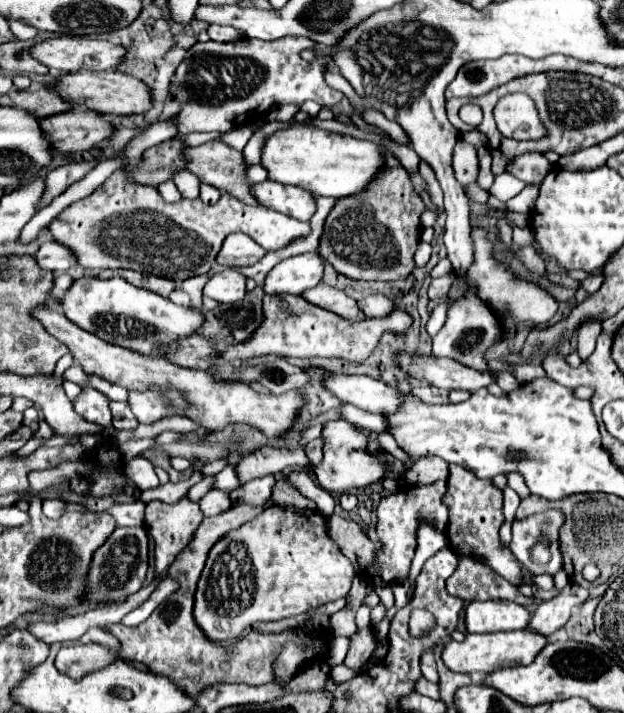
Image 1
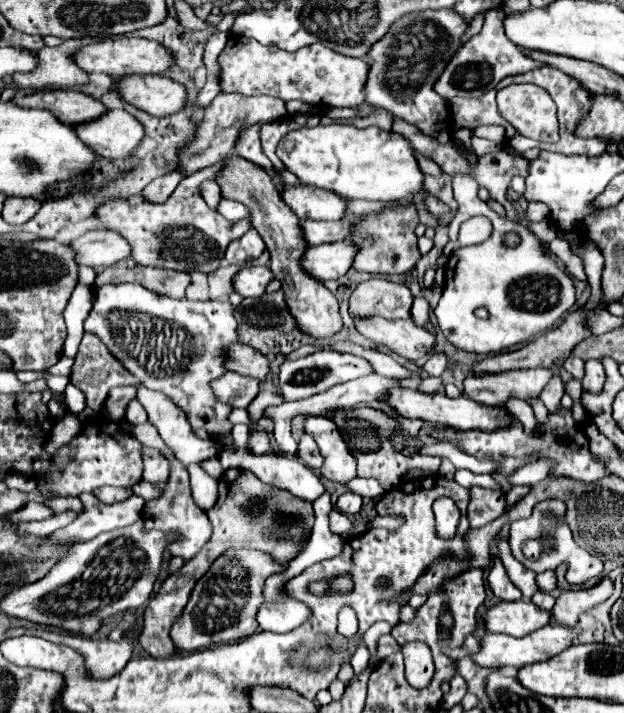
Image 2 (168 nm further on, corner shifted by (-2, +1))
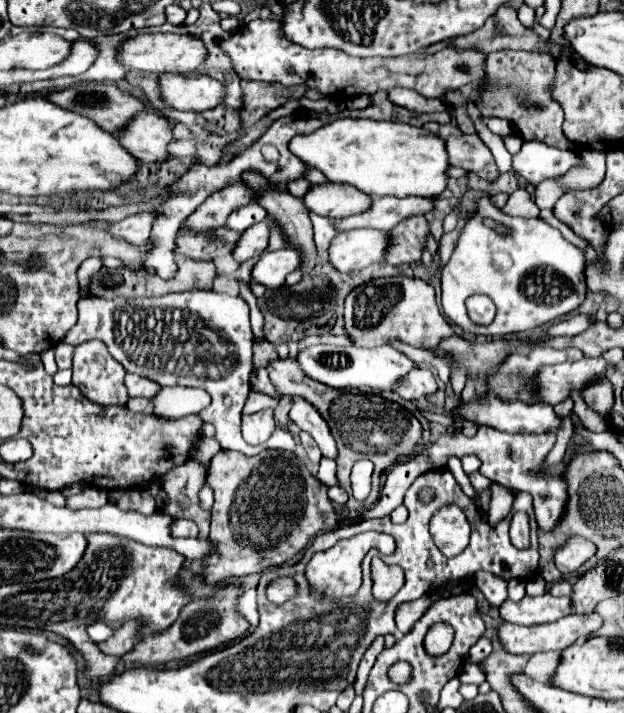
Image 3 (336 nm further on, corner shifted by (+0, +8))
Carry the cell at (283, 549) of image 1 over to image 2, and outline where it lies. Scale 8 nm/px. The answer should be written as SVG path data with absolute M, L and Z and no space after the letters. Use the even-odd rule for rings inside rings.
M226 551L212 563L208 573L194 585L188 605L182 615L172 625L170 637L178 653L194 653L210 645L222 645L230 641L240 641L248 635L254 635L258 629L256 613L262 605L262 587L266 577L282 571L278 563L264 555L262 551Z

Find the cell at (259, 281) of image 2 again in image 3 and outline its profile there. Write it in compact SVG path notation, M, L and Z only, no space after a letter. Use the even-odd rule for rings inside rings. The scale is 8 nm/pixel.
M294 248L266 252L252 268L252 280L266 288L280 288L284 284L286 274L294 272L298 266L300 266L300 254Z

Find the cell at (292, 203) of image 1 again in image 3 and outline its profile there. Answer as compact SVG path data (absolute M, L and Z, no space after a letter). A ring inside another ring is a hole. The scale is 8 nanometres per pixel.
M322 182L312 184L310 190L304 194L304 204L310 212L326 218L346 218L358 212L364 212L370 206L370 196L360 192L350 184L334 184Z

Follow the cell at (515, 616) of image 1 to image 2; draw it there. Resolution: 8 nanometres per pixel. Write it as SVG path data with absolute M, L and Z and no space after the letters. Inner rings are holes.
M532 601L498 603L484 615L488 633L508 633L512 637L524 637L552 621L552 613L536 607Z

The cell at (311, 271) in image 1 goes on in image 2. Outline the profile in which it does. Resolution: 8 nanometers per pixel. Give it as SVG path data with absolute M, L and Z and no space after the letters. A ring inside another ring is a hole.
M338 241L328 245L314 245L308 247L304 255L304 267L316 275L316 279L338 279L342 277L354 263L358 255L358 247L350 241Z

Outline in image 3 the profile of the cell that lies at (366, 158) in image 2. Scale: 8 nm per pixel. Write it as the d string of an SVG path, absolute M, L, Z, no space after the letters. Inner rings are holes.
M340 118L312 134L290 140L290 152L320 168L330 182L350 184L368 196L438 196L446 188L448 154L444 140L424 128L368 118Z

